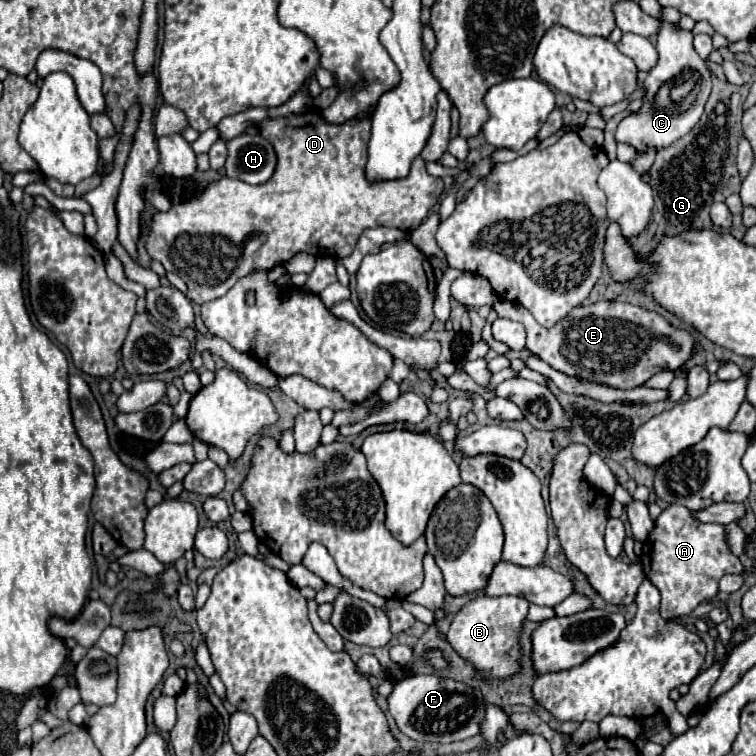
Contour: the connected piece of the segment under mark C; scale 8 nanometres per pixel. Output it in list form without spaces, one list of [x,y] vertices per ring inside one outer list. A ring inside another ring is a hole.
[[[662,23],[658,31],[656,51],[658,63],[642,83],[644,103],[640,111],[624,117],[616,129],[616,141],[626,141],[638,151],[660,151],[664,147],[670,147],[676,139],[688,135],[688,131],[692,131],[692,127],[696,127],[700,121],[712,89],[712,77],[706,61],[702,61],[692,47],[692,33],[674,29],[670,23]],[[664,87],[668,89],[668,95],[660,95]]]

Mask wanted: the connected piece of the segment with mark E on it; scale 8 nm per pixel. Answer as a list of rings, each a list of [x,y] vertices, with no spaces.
[[[598,301],[574,307],[560,323],[546,329],[518,303],[512,303],[512,319],[526,327],[526,349],[546,361],[556,371],[572,377],[596,381],[616,389],[644,385],[660,369],[680,369],[690,357],[694,339],[682,329],[674,329],[664,317],[642,307],[620,301]]]

